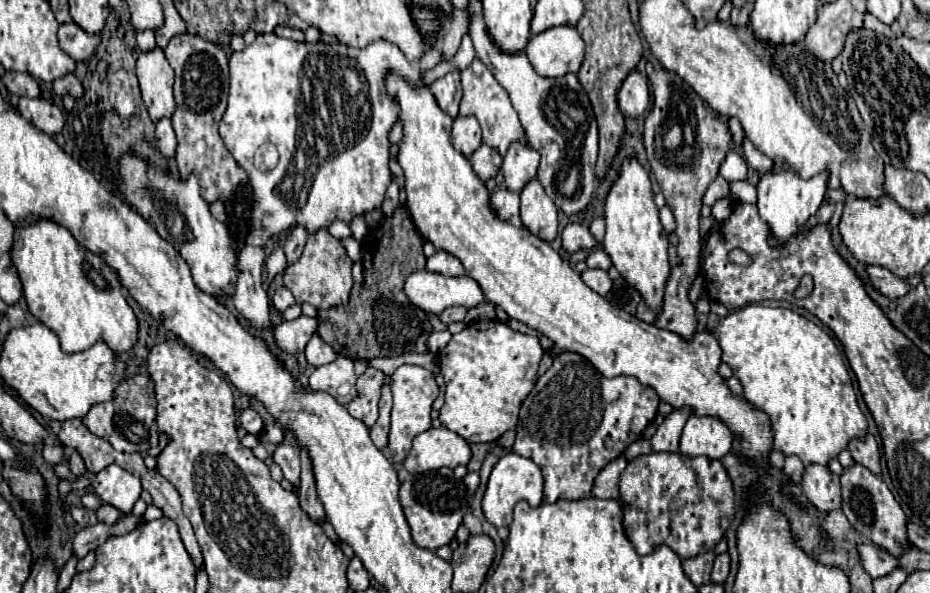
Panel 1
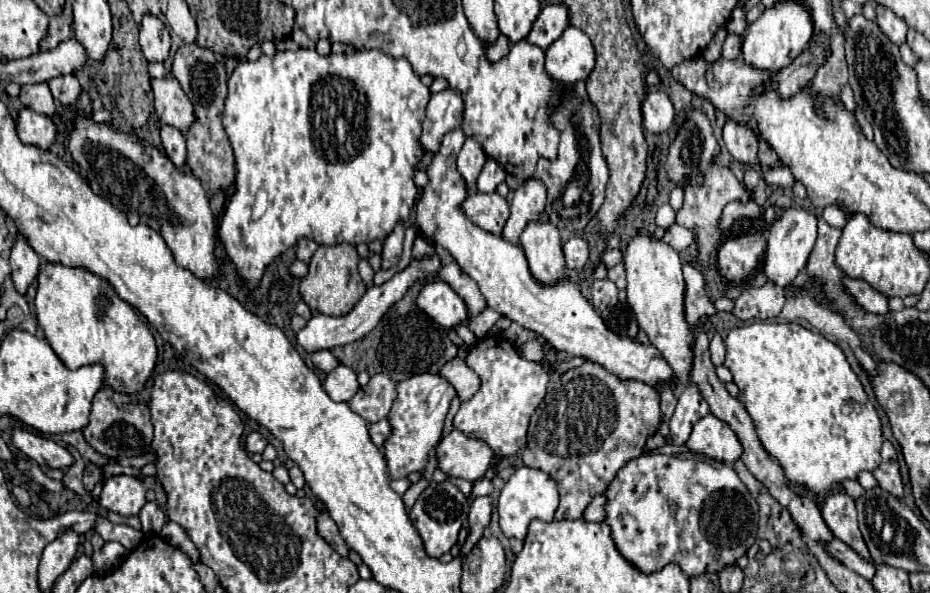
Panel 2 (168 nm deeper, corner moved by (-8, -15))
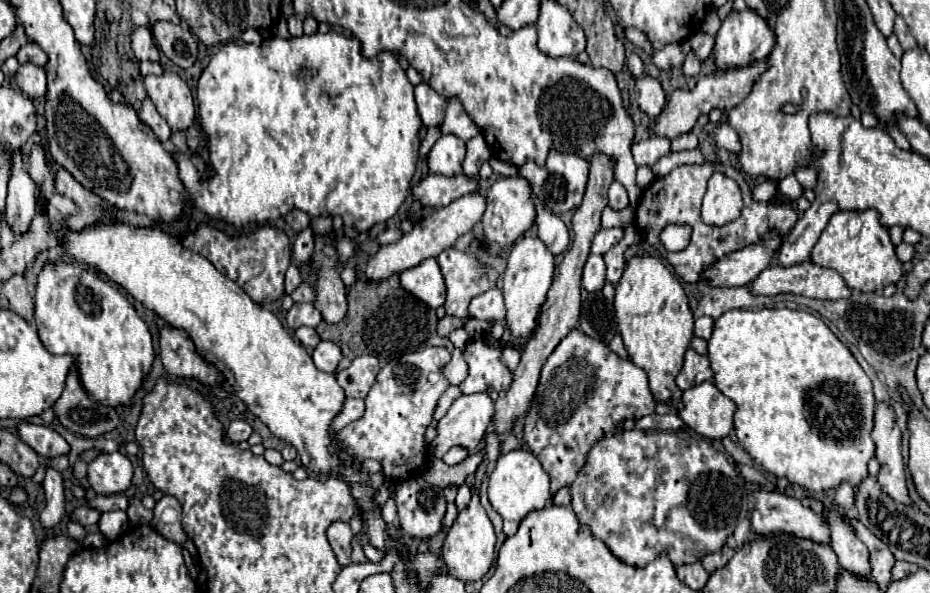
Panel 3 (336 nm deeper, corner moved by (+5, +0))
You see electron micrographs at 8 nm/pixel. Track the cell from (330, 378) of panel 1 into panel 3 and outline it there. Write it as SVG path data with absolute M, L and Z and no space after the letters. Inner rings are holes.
M320 341L312 353L314 357L314 363L320 371L326 371L326 373L334 373L334 369L338 367L342 355L340 355L340 347L332 341Z

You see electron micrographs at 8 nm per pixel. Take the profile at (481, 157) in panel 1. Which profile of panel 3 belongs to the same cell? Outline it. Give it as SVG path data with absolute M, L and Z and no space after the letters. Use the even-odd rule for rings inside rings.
M476 135L466 141L466 159L464 159L464 175L476 177L480 165L490 159L490 149L484 141L484 135Z

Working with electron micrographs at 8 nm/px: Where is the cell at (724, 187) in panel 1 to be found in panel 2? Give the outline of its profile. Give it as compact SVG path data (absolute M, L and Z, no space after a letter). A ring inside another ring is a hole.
M713 164L705 176L705 184L703 186L689 186L685 188L685 202L683 208L677 212L677 224L685 226L685 228L693 228L697 230L697 242L699 242L699 256L697 262L707 266L709 260L709 252L715 246L715 242L721 238L721 232L717 230L717 220L721 218L721 210L733 202L733 200L741 200L747 202L751 198L751 194L741 186L741 182L735 178L735 174L719 164Z

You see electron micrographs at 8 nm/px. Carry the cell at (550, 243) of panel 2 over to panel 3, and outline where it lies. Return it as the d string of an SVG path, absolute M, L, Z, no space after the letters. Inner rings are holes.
M530 235L520 237L510 249L508 265L502 275L502 291L506 301L506 327L514 337L522 337L528 341L534 335L542 303L546 301L546 293L552 285L552 277L554 277L552 253L542 245L538 237Z

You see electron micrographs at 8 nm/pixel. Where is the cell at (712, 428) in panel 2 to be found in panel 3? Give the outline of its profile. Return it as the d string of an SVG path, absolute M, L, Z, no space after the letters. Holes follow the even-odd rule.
M704 381L682 395L684 409L678 413L682 421L708 439L724 439L732 431L736 403L724 397L712 381Z

